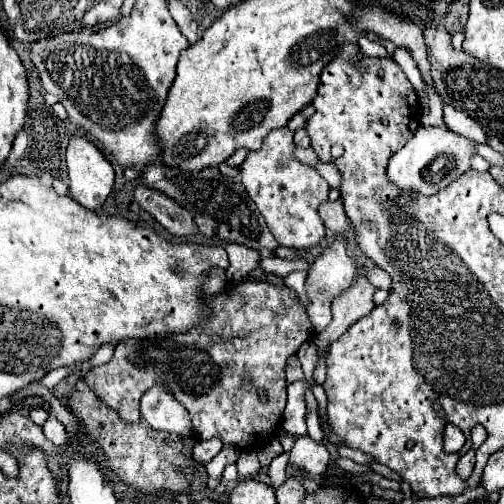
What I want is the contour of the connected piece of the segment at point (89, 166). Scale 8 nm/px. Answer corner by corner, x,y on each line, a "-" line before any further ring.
72,136
66,148
70,196
84,208
98,210
114,184
114,168
108,158
84,136

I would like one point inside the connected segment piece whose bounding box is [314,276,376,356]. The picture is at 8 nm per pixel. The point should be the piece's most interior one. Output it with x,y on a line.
355,303

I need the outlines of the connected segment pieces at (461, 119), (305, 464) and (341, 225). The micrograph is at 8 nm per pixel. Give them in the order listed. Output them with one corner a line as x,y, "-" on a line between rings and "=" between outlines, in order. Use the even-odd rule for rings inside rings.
444,106
444,122
448,128
452,128
452,132
456,134
462,134
478,144
486,144
488,142
488,136
486,132
474,122
470,120
470,116
466,116
466,112
460,112
452,106
=
298,436
292,452
290,452
290,464
292,466
302,466
308,474
326,474
328,468
328,450
324,444
312,440
310,436
=
330,200
324,202
320,206
320,216
322,216
324,224
328,228
332,228
332,230
348,230
348,226
350,226
350,222
346,218
346,212
344,212
344,206
342,206
340,200
338,202
330,202

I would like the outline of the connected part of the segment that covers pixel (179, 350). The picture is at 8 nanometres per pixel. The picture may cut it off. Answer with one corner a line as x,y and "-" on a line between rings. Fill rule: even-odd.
240,282
230,286
226,292
220,292
206,300
210,308
210,318
196,326
186,334
168,336
156,342
150,340
128,340
118,344
114,350
114,358
108,364
92,368
84,380
88,382
90,390
102,398
110,408
114,408
124,420
138,422
140,398
142,394
152,388
154,384
166,386
174,392
176,400
190,412
190,420
194,426
194,434
200,440
208,440
220,436
224,444
232,444
242,450
258,450
266,446
280,428
282,412
286,406
286,358
296,354
298,348
314,336
314,328
308,320
306,308
302,306
300,298
290,288
278,288
270,282
-
244,372
252,378
252,388
242,388
-
256,390
266,390
266,400
262,400

